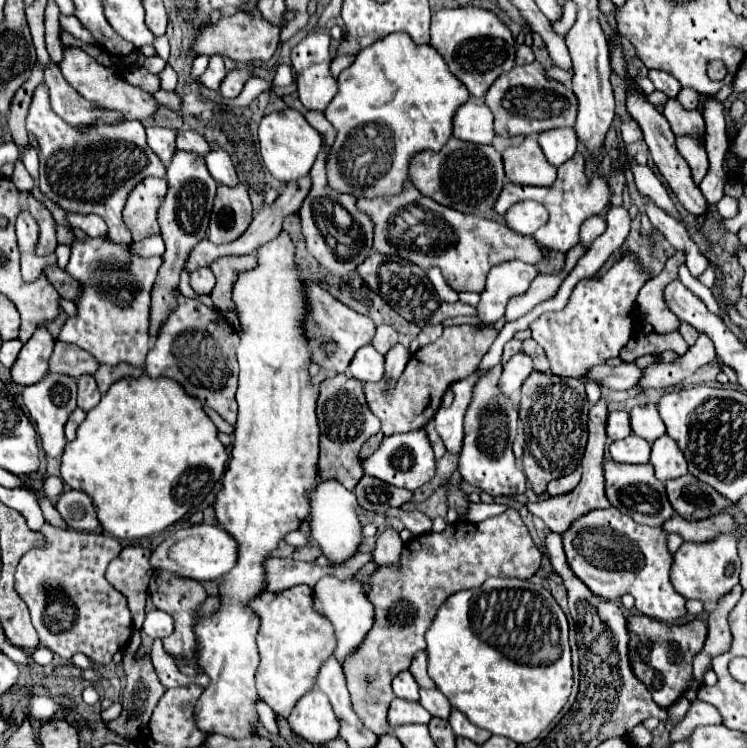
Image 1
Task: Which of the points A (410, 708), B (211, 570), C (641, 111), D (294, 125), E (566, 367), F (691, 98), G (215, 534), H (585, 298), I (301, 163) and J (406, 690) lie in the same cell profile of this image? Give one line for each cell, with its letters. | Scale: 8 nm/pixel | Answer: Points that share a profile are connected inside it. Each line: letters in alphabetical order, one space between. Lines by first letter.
A
B G
C
D I
E H
F
J

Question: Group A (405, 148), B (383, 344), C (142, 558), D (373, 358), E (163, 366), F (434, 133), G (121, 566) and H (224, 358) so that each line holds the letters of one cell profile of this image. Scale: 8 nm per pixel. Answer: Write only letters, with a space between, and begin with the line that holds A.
A F
B
C G
D
E H

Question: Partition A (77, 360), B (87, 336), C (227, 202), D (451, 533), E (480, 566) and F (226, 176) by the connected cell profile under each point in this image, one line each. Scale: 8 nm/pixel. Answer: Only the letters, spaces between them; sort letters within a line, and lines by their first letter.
A
B
C
D E
F

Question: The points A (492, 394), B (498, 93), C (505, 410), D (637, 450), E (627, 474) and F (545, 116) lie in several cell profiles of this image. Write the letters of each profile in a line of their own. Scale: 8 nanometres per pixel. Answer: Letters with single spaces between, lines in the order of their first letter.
A C
B F
D
E

